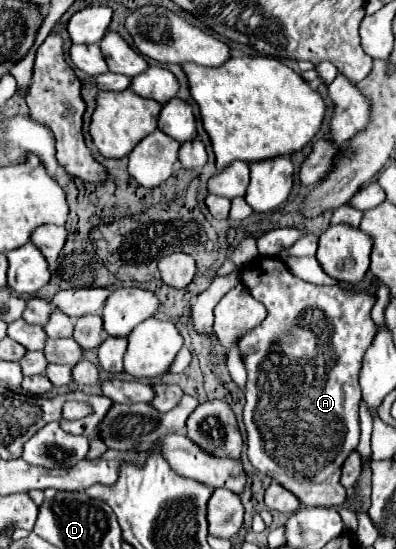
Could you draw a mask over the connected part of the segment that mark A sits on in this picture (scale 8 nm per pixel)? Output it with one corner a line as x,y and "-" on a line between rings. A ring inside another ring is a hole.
256,257
252,263
248,263
246,267
242,267
240,271
240,283
250,291
250,295
260,301
268,315
266,319
254,327
250,333
246,333
244,337
240,337
240,341
236,343
242,359
244,359
244,365
246,365
246,371
248,371
248,459
250,463
270,475
272,479
280,481
282,487
286,487
288,491
292,491
304,507
340,507
346,499
346,489
342,487
340,483
340,467
342,463
346,461
346,457
356,449
358,445
358,439
360,439
360,417
358,417
358,407
360,407
360,387
358,387
358,371
362,367
362,357
364,357
364,351
372,345
372,339
374,339
374,333
378,331
374,321
370,319
370,311
376,303
376,295
368,293
368,291
356,291
356,289
342,289
338,285
334,287
322,287
322,285
312,285
312,283
306,283
302,279
298,279
296,275
292,275
292,271
288,271
286,263
278,257

